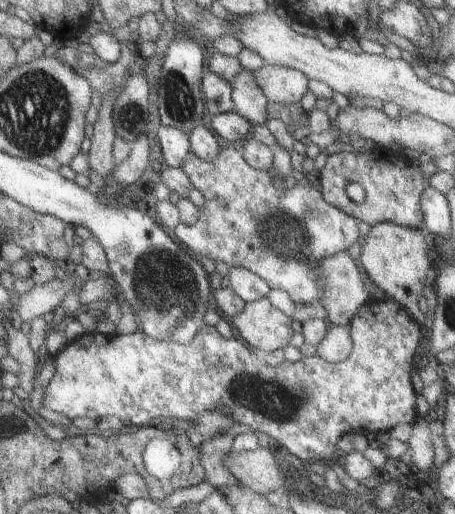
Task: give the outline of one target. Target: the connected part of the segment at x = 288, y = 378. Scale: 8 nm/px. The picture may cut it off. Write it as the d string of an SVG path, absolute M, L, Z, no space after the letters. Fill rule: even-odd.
M370 298L359 307L350 319L350 334L352 337L351 353L340 362L328 362L321 356L303 356L297 362L286 360L276 366L271 366L265 362L262 356L257 356L247 349L247 345L237 341L235 338L225 339L220 334L215 326L203 327L189 343L178 344L177 342L158 340L148 335L145 335L140 329L135 333L126 335L110 335L100 334L98 331L84 332L76 338L73 337L69 343L64 346L56 356L56 373L49 384L44 387L44 395L42 400L43 407L53 411L53 413L61 413L69 418L74 417L91 417L91 419L99 419L101 417L116 415L126 425L141 425L147 426L151 419L157 417L176 418L177 420L185 420L195 425L198 417L203 412L211 412L217 410L220 406L228 408L232 420L235 424L243 424L252 429L256 433L265 433L278 441L281 448L287 457L295 457L301 459L301 463L320 459L323 462L332 462L334 460L334 448L339 437L345 433L364 433L378 434L379 432L389 432L395 425L403 423L413 423L417 419L417 411L415 408L415 400L418 393L411 384L409 373L414 367L414 357L418 350L419 344L422 341L422 333L420 332L419 324L411 317L410 313L393 298L374 300Z

